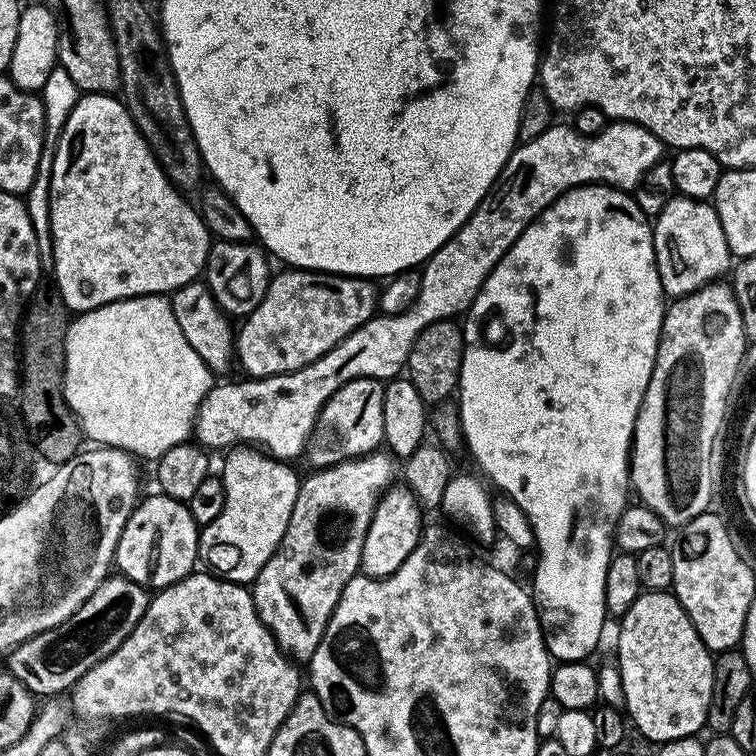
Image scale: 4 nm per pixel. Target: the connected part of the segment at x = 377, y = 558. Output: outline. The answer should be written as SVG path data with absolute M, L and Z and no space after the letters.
M393 486L389 488L378 502L378 506L374 510L374 518L370 518L370 530L366 530L366 542L362 542L360 567L363 575L379 578L394 574L394 570L398 570L402 566L402 562L406 562L406 558L410 558L414 546L418 546L420 533L426 527L423 515L425 516L425 513L422 511L420 503L416 501L414 494L407 486Z

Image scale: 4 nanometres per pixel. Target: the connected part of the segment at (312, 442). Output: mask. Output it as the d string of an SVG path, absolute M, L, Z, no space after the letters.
M358 378L354 382L346 382L342 390L338 390L322 406L322 410L316 419L314 430L308 439L306 460L313 465L313 469L329 468L335 464L341 464L347 460L354 460L357 456L366 456L369 452L377 451L384 444L384 431L382 430L382 394L384 384L379 380L370 378Z

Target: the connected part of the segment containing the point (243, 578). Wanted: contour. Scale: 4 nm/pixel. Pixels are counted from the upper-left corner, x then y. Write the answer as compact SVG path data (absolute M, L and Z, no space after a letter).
M237 446L227 453L224 460L222 479L226 490L226 502L222 506L222 514L214 518L214 522L200 528L199 559L204 560L207 571L229 580L235 584L251 585L257 574L266 566L266 562L276 553L277 546L286 534L286 526L290 526L290 514L294 514L294 502L298 498L301 477L296 476L291 463L276 460L267 452L255 446Z

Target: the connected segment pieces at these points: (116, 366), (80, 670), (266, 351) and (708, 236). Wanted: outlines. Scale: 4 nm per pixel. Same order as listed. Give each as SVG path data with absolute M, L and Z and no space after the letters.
M167 295L131 296L125 300L115 300L106 306L98 306L89 312L79 313L69 323L68 333L66 334L66 366L64 367L66 402L72 408L72 413L75 414L77 420L80 421L83 435L87 439L89 436L92 442L97 445L120 448L124 452L132 453L137 458L145 456L149 462L159 460L162 454L166 454L166 450L185 443L193 435L196 416L200 413L200 406L208 397L208 392L213 386L214 373L206 366L206 362L202 362L202 358L198 358L194 346L190 346L190 342L186 342L186 334L182 334L182 329L178 327L178 318L174 318L172 302Z
M109 574L98 590L94 590L94 594L90 594L90 598L86 598L70 618L66 618L66 622L50 630L42 630L42 634L34 634L34 638L22 642L8 653L6 670L31 690L33 697L59 697L72 689L86 670L98 666L102 658L114 654L114 650L126 642L130 630L134 630L142 614L146 614L149 599L149 589L122 575Z
M292 268L273 275L268 289L249 316L243 317L236 332L235 359L244 367L248 378L277 376L310 362L318 362L322 354L334 350L358 326L378 312L378 288L371 279L359 276L337 276L334 272L314 272Z
M673 195L666 202L662 214L654 218L652 224L652 241L660 281L664 287L664 295L668 298L685 296L704 288L707 284L715 284L729 275L734 263L732 251L728 249L726 234L722 234L722 222L718 222L715 207L708 200L692 200L688 196Z

